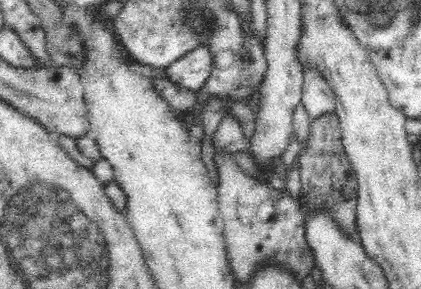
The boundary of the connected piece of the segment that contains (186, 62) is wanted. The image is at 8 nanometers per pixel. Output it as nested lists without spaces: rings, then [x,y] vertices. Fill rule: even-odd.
[[[206,45],[188,51],[166,68],[166,77],[179,87],[197,91],[208,78],[212,55]]]

